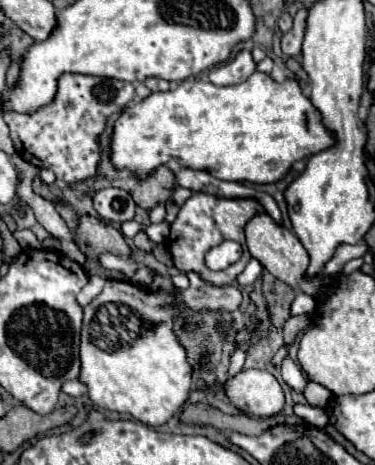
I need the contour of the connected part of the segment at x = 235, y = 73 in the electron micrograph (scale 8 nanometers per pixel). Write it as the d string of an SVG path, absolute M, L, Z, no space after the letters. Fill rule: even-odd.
M243 49L229 63L213 67L207 77L213 85L237 85L237 83L243 83L245 79L249 79L255 69L257 69L257 65L251 57L251 51Z

